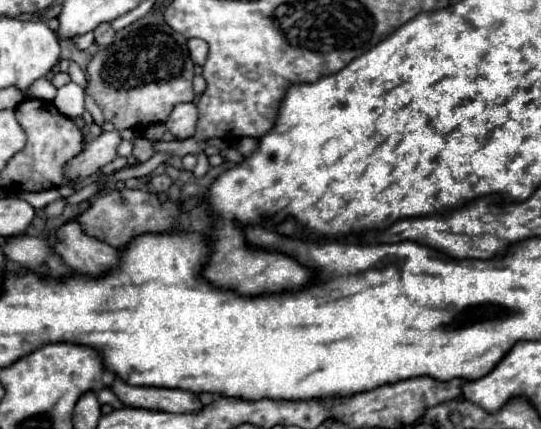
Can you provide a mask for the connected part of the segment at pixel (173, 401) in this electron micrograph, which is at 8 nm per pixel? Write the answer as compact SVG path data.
M115 376L111 390L125 406L161 410L161 412L197 412L203 408L197 394L173 388L155 386L131 386Z

